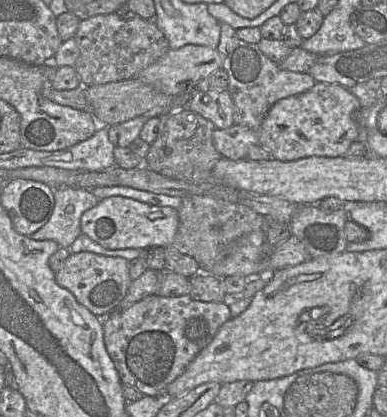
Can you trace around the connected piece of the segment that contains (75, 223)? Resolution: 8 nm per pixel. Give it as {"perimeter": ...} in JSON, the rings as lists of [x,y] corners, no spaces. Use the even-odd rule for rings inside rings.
{"perimeter":[[[53,188],[54,209],[48,222],[32,235],[33,240],[52,240],[69,249],[81,232],[81,216],[96,206],[100,199],[84,188]]]}

